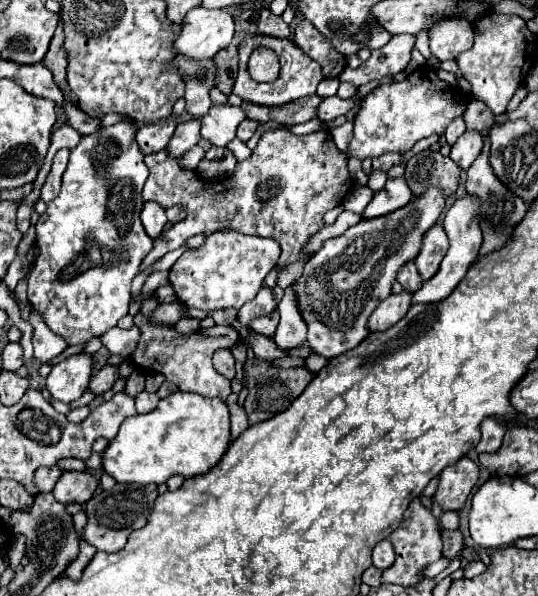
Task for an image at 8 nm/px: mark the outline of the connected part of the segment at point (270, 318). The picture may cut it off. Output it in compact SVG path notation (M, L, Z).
M270 312L266 316L260 316L260 318L254 318L252 322L252 330L264 334L264 336L272 336L272 332L276 330L276 324L278 324L278 312Z

